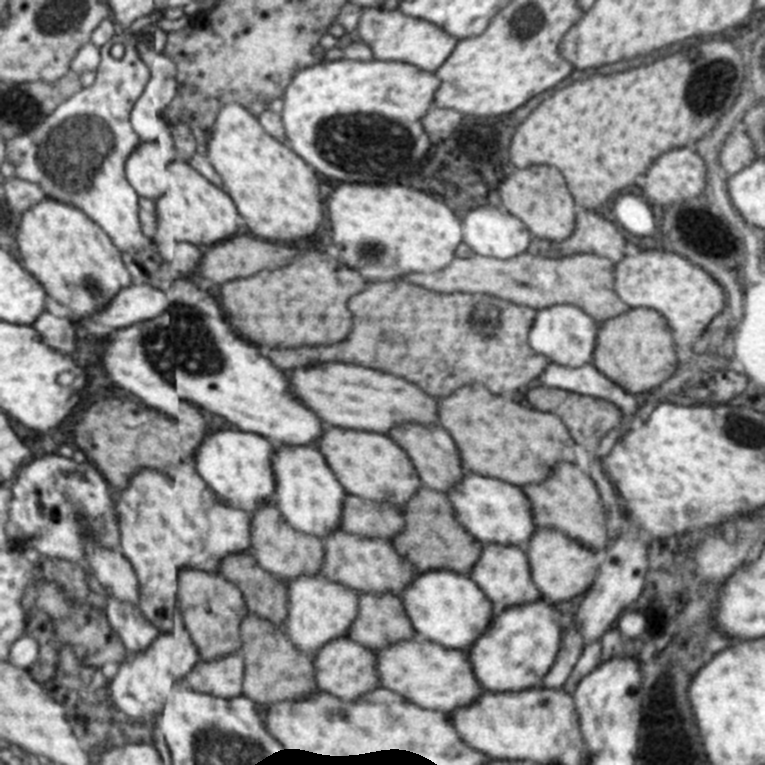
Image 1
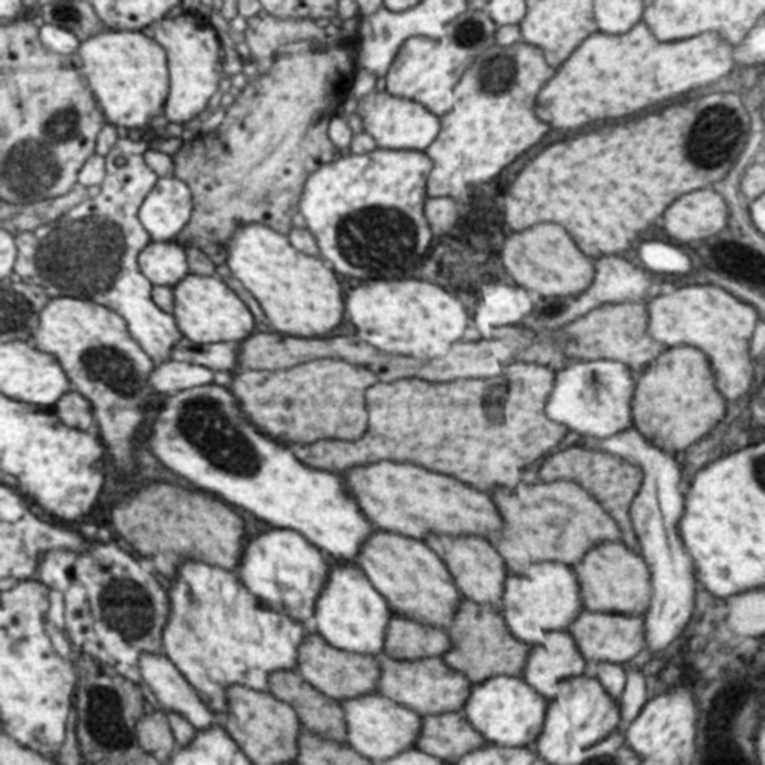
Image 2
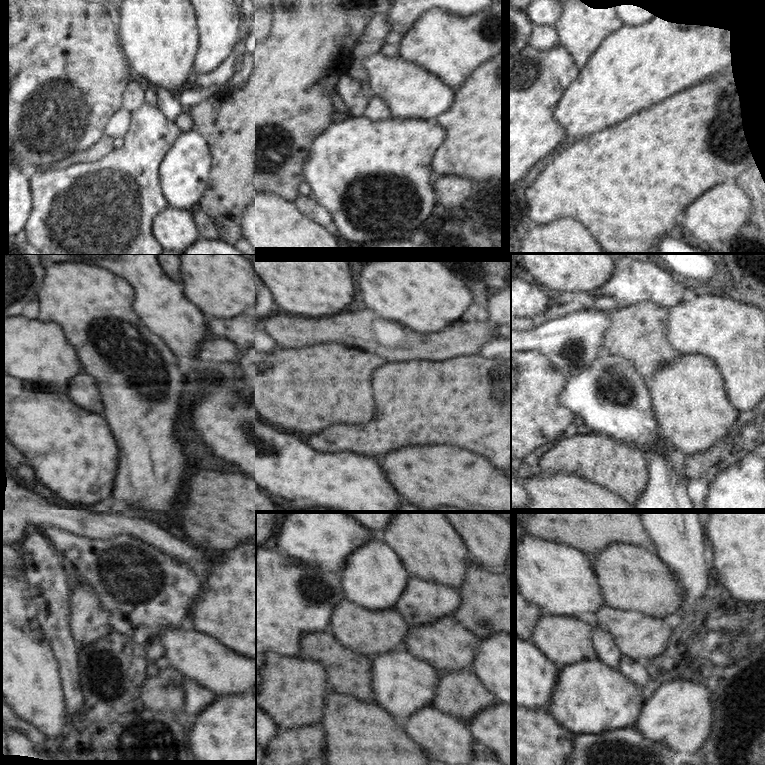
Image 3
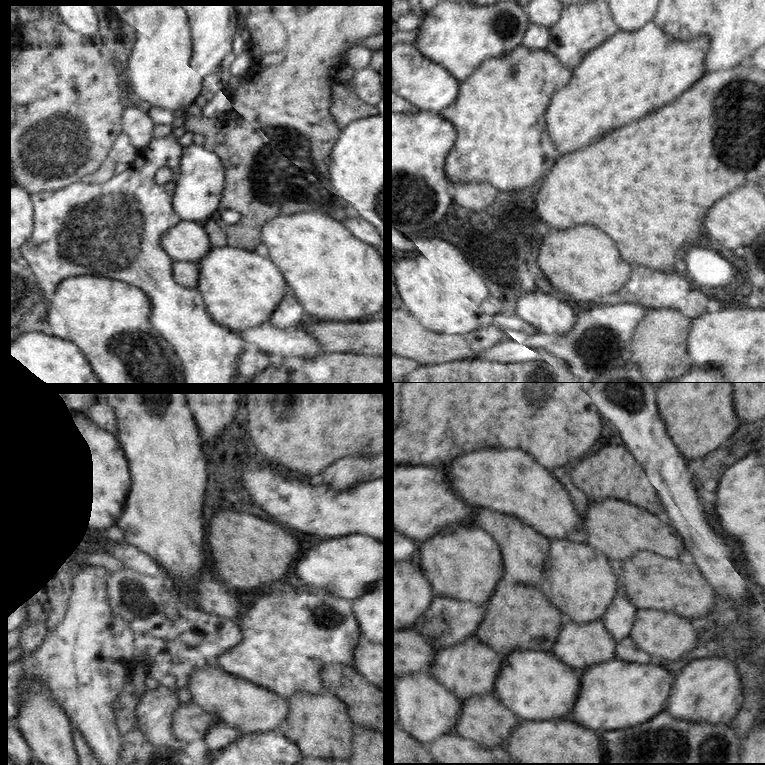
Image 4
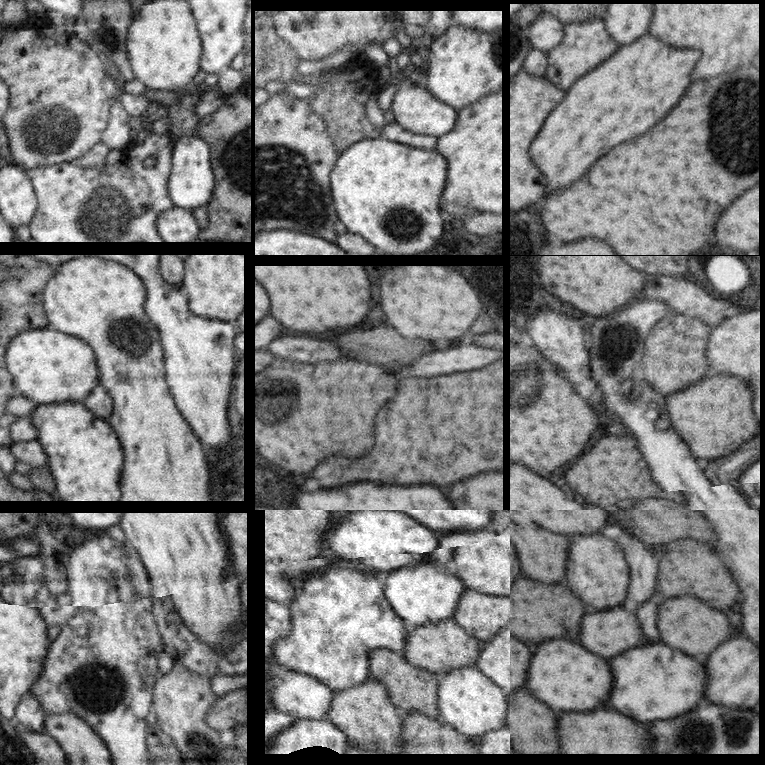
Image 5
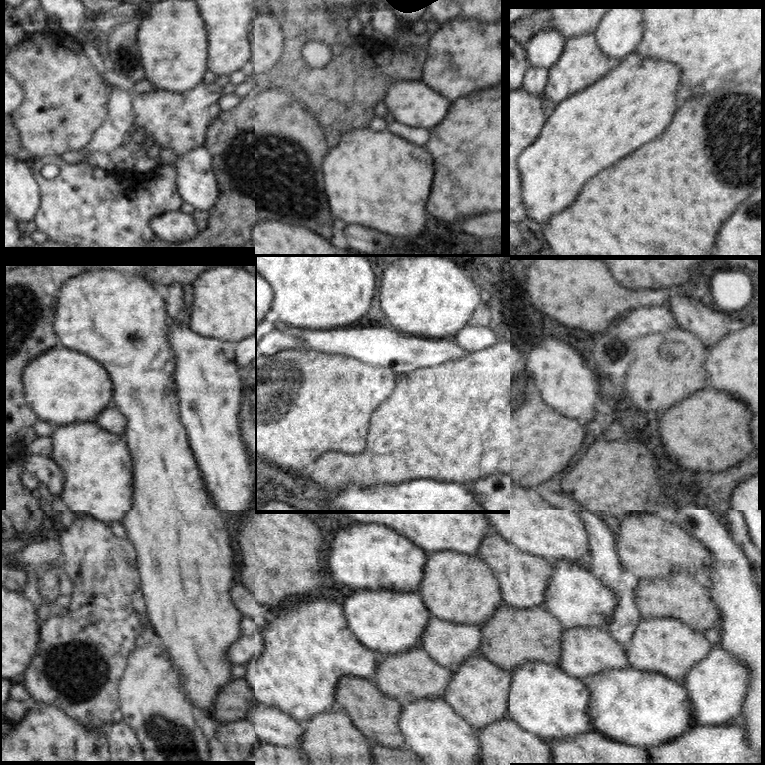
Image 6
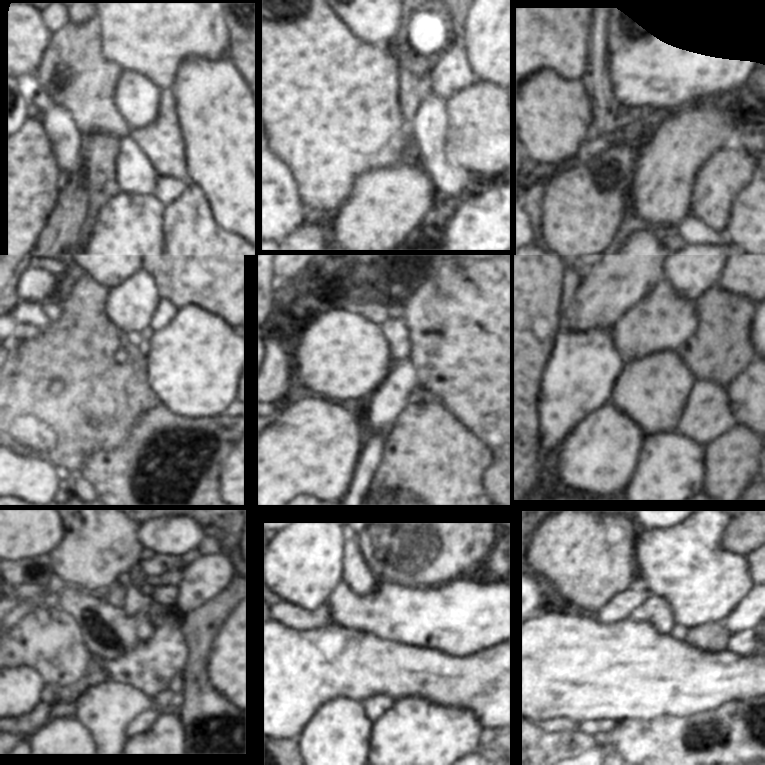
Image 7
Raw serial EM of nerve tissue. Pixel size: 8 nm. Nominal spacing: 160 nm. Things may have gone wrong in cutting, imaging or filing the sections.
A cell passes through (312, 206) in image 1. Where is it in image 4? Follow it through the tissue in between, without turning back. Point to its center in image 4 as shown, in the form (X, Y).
(336, 274)

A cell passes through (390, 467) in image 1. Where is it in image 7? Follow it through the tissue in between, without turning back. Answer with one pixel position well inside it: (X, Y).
(653, 392)

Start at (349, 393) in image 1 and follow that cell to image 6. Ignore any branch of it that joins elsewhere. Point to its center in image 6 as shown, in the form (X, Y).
(526, 514)

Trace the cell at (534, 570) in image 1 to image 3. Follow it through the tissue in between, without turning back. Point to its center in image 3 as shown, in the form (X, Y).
(636, 635)

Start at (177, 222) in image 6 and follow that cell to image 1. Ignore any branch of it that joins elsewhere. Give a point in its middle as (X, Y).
(152, 169)

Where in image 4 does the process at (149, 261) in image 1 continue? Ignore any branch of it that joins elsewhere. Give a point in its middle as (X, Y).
(291, 342)

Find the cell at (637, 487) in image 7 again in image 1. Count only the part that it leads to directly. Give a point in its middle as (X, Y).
(305, 491)

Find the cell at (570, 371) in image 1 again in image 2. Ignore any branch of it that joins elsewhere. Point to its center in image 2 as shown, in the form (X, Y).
(655, 512)

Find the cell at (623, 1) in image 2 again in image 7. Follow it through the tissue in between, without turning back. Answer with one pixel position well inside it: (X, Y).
(139, 99)

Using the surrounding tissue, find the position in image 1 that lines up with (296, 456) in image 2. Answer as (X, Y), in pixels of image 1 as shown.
(272, 369)

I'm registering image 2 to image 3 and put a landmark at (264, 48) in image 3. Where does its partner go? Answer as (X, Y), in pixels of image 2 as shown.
(262, 98)

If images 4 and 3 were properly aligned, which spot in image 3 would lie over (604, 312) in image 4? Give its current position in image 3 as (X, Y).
(594, 312)

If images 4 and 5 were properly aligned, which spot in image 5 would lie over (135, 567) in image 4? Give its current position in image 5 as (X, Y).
(132, 556)

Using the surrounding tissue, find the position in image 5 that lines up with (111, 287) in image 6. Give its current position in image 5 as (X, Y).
(104, 274)

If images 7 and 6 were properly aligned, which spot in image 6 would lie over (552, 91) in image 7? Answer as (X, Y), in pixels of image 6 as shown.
(741, 429)

